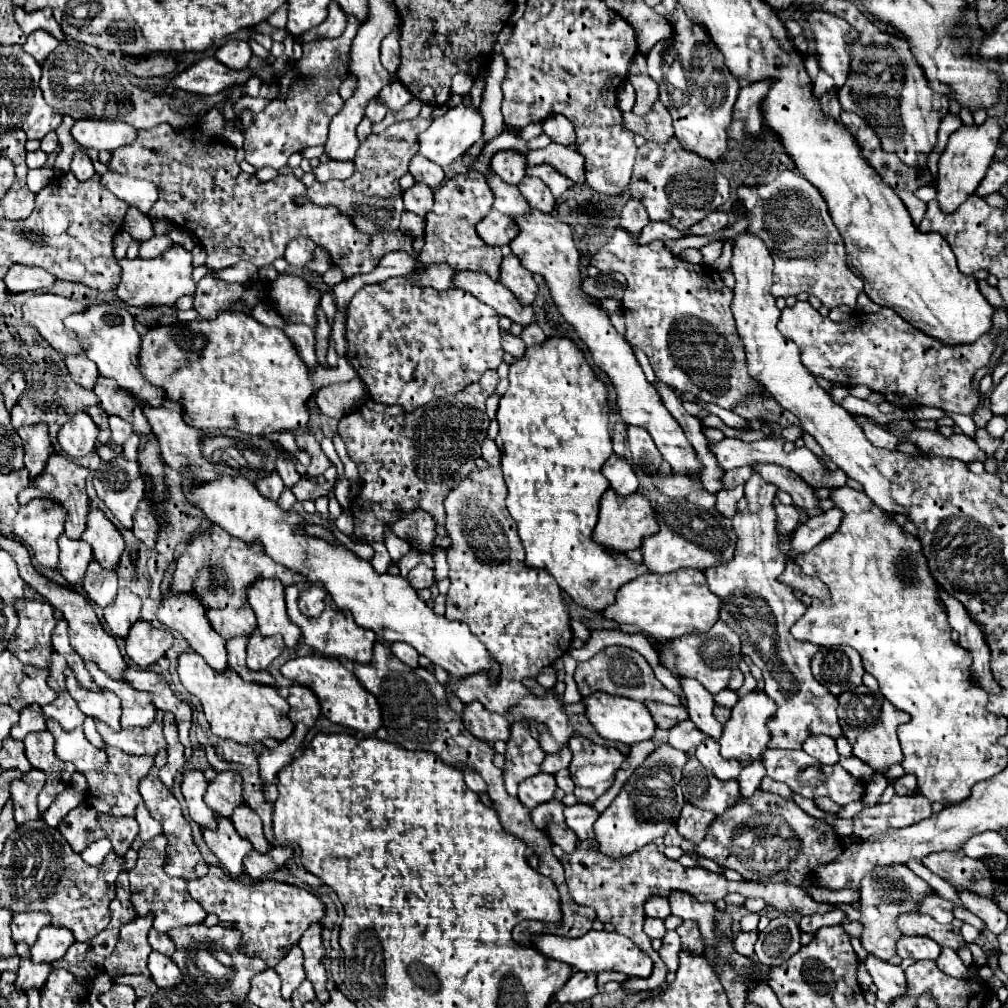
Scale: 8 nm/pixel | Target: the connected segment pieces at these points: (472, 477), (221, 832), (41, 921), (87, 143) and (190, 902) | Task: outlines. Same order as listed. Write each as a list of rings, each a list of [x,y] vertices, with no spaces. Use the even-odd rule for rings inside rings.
[[[475,467],[457,487],[451,489],[451,493],[445,499],[445,529],[451,539],[451,547],[447,549],[447,563],[449,563],[449,579],[451,587],[447,593],[447,611],[445,617],[453,621],[463,621],[469,625],[471,633],[477,635],[489,653],[501,661],[501,669],[505,673],[501,675],[501,685],[497,689],[489,689],[489,681],[485,677],[469,677],[469,681],[449,681],[447,687],[463,701],[481,701],[485,709],[505,715],[505,705],[513,701],[513,697],[521,697],[521,693],[531,693],[527,687],[523,687],[523,677],[537,677],[537,673],[545,665],[553,665],[559,657],[563,657],[571,645],[573,631],[569,625],[569,613],[563,605],[563,595],[549,577],[549,573],[541,569],[531,569],[523,563],[523,549],[521,539],[517,535],[517,525],[509,517],[509,511],[505,509],[505,481],[501,477],[501,469],[497,467]]]
[[[215,817],[217,829],[205,829],[203,837],[209,849],[219,857],[221,865],[235,877],[245,871],[243,857],[251,851],[249,841],[245,841],[235,829],[229,817]]]
[[[29,911],[29,913],[15,913],[11,919],[11,933],[13,933],[13,941],[25,941],[29,945],[33,945],[37,933],[41,931],[41,927],[51,923],[51,915],[49,913],[41,913],[41,911]]]
[[[79,119],[75,121],[71,133],[81,147],[95,149],[95,151],[115,151],[137,139],[135,127],[117,121],[109,123],[109,121]]]
[[[163,835],[153,837],[139,849],[139,857],[133,869],[129,869],[129,881],[131,881],[131,903],[137,911],[137,915],[153,913],[155,921],[153,927],[157,931],[169,931],[173,927],[185,927],[201,923],[207,913],[203,907],[189,895],[187,881],[185,879],[173,879],[165,873],[165,861],[167,861],[167,839]]]

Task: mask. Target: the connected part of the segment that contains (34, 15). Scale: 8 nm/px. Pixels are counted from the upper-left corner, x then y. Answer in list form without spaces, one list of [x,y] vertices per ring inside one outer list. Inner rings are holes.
[[[15,7],[15,19],[17,19],[21,31],[27,33],[27,35],[37,31],[37,29],[43,29],[43,31],[47,31],[51,35],[59,35],[59,41],[65,39],[65,35],[61,33],[61,27],[57,25],[57,21],[53,19],[53,13],[49,13],[49,9],[27,13],[25,9]]]

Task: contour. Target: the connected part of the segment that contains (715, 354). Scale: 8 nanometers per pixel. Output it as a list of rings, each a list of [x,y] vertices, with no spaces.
[[[615,229],[613,237],[599,249],[597,255],[591,257],[591,265],[599,267],[599,271],[619,271],[627,277],[629,285],[623,297],[623,313],[627,319],[625,339],[649,357],[659,381],[675,391],[691,393],[703,401],[721,405],[723,409],[731,409],[737,401],[751,393],[761,393],[757,381],[747,375],[745,351],[741,339],[737,337],[729,307],[733,291],[723,283],[721,275],[711,265],[691,265],[669,253],[663,241],[637,245],[621,229]]]

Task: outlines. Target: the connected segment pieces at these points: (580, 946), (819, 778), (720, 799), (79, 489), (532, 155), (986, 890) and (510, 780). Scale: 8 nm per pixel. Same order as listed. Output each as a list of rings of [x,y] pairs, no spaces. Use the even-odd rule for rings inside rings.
[[[589,931],[581,939],[567,939],[567,937],[557,937],[557,935],[545,935],[545,937],[535,937],[533,945],[549,959],[561,961],[571,965],[575,971],[583,973],[599,973],[599,971],[621,971],[625,975],[635,975],[635,977],[649,977],[653,971],[651,959],[627,937],[621,937],[619,933],[609,933],[609,931]]]
[[[765,749],[763,761],[765,761],[765,767],[767,767],[767,775],[771,779],[789,785],[791,791],[795,791],[803,797],[809,797],[809,799],[829,797],[837,805],[847,805],[847,803],[859,801],[865,795],[865,783],[853,779],[839,763],[837,765],[821,765],[821,763],[813,761],[813,757],[809,757],[803,749],[797,749],[797,751]]]
[[[695,757],[683,767],[681,787],[687,803],[697,805],[699,809],[709,809],[715,815],[721,815],[729,805],[733,805],[733,797],[739,797],[737,779],[719,781]]]
[[[53,455],[47,461],[47,467],[43,469],[43,473],[29,483],[29,487],[33,485],[37,491],[43,493],[45,499],[53,499],[57,501],[61,507],[67,509],[67,521],[65,521],[65,533],[71,539],[79,539],[81,533],[85,531],[85,521],[87,521],[87,511],[89,511],[89,497],[85,493],[85,479],[87,479],[89,471],[81,465],[75,465],[73,461],[61,457],[61,455]]]
[[[549,145],[539,151],[529,151],[525,153],[525,159],[529,165],[551,165],[557,169],[561,175],[569,177],[577,185],[585,185],[585,159],[581,153],[575,151],[575,147],[565,147],[565,145]]]
[[[941,851],[925,857],[923,865],[947,879],[951,885],[965,885],[969,891],[979,893],[981,897],[993,897],[991,873],[981,859],[969,859],[961,855],[961,851]]]
[[[511,725],[511,737],[507,741],[503,767],[503,781],[509,795],[517,795],[517,785],[521,779],[539,773],[539,765],[543,759],[541,751],[543,749],[537,745],[537,739],[529,733],[529,729]]]

